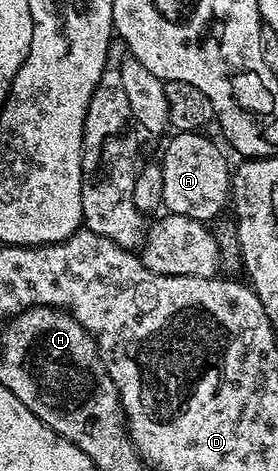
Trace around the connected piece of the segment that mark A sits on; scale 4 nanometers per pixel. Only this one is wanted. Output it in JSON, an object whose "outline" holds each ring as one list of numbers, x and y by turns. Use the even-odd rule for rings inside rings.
{"outline":[[182,131,174,134,174,139,165,147,165,156,159,159,163,169,163,207,168,214,182,215,202,221,216,220,231,199,231,163,225,160,225,155,205,136,196,131]]}

